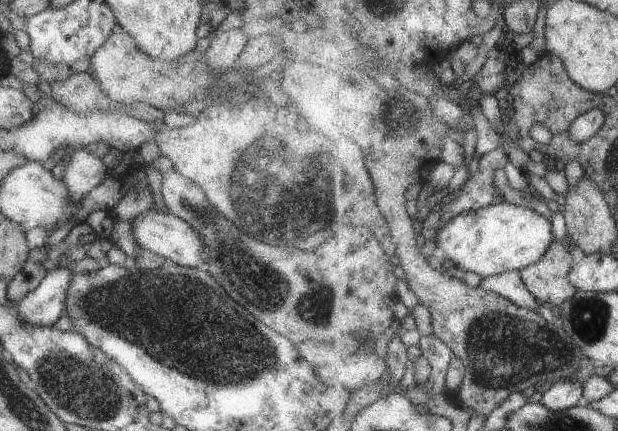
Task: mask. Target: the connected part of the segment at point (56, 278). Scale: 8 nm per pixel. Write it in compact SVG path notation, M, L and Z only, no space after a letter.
M57 265L54 269L46 270L46 274L42 276L42 280L35 286L36 291L30 292L18 302L18 313L27 324L31 326L48 326L53 325L61 313L64 313L64 306L66 306L66 288L70 284L72 272L66 267Z

